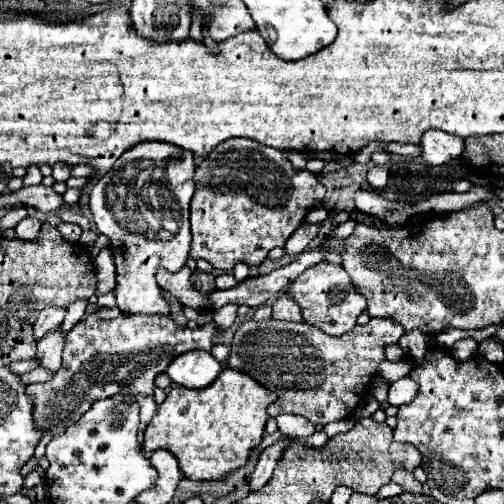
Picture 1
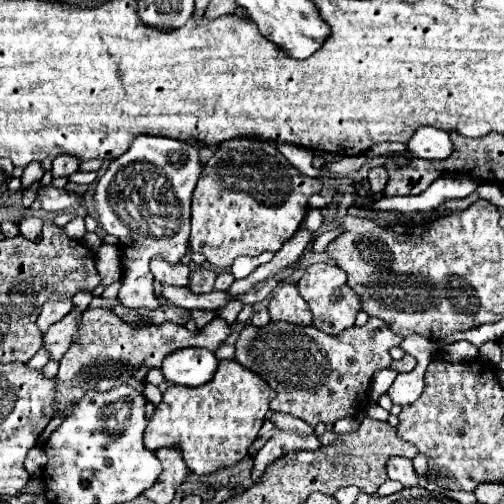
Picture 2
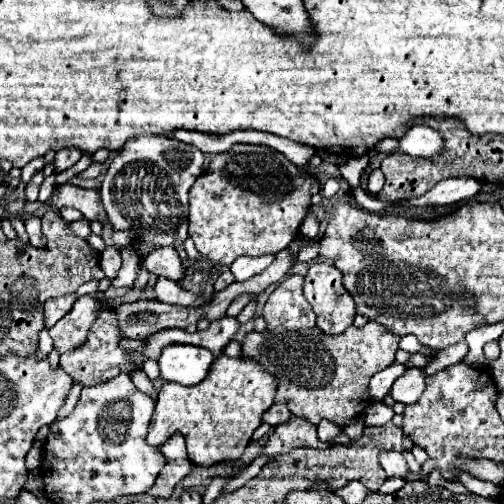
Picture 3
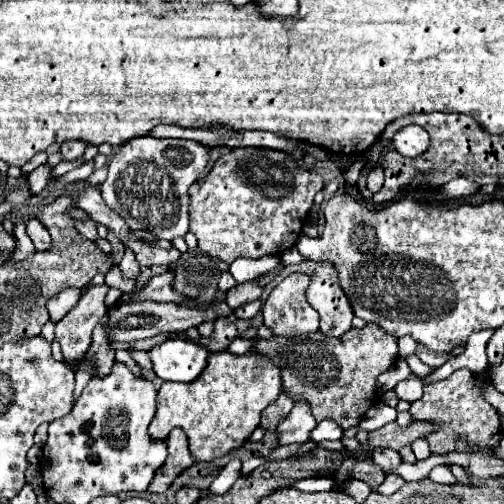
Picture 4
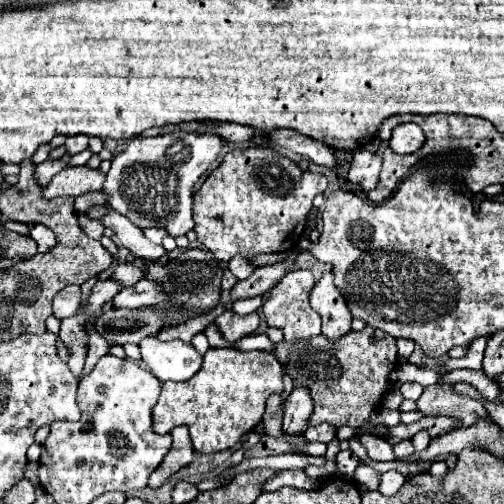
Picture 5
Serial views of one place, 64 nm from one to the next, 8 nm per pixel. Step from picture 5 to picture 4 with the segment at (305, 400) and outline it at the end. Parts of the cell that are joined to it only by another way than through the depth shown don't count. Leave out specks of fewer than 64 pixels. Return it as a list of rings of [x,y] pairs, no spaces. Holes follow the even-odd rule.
[[[298,400],[294,402],[294,408],[290,410],[290,414],[276,428],[278,446],[306,444],[310,442],[310,432],[314,428],[316,428],[316,422],[312,418],[308,404],[304,400]]]

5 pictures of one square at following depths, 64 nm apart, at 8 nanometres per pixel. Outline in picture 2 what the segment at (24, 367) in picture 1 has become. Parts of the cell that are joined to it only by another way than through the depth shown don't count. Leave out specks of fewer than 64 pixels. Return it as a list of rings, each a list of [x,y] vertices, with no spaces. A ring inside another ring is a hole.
[[[42,346],[40,350],[30,359],[26,365],[31,369],[41,369],[49,360],[48,351]]]

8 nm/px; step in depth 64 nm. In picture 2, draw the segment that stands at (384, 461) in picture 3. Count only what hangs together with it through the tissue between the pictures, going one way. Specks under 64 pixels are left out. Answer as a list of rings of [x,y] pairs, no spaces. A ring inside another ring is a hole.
[[[400,456],[390,458],[388,460],[388,478],[402,482],[404,488],[418,486],[418,476],[416,476],[412,462],[408,458],[400,458]]]

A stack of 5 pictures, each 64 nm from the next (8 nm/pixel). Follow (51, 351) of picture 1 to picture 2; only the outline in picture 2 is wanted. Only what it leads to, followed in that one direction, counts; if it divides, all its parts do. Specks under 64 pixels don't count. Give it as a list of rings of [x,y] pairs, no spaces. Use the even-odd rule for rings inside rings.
[[[72,310],[70,314],[66,314],[60,322],[56,322],[54,326],[48,328],[48,332],[42,336],[42,346],[48,350],[50,360],[60,362],[64,352],[70,348],[72,340],[78,334],[78,322],[80,322],[82,312]]]

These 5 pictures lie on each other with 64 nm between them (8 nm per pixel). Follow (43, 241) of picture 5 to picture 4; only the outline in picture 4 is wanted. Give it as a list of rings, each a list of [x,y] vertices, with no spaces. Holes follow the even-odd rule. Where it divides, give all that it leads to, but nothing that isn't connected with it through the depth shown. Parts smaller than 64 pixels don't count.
[[[30,218],[30,220],[26,222],[26,230],[28,230],[28,236],[32,238],[32,242],[34,242],[36,250],[46,250],[46,248],[50,248],[50,246],[52,246],[50,234],[48,234],[48,230],[40,224],[40,220]]]

